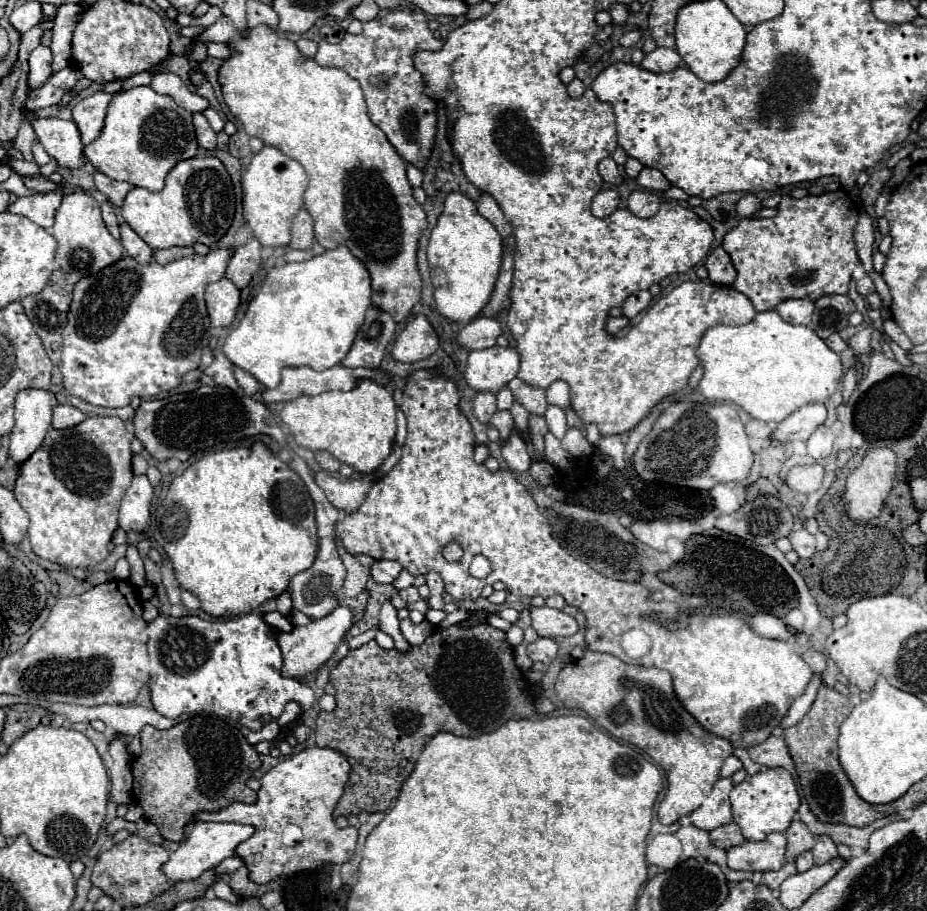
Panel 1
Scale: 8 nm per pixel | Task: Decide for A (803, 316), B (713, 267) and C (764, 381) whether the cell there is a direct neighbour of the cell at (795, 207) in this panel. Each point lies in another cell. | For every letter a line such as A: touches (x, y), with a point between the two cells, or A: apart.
A: touches (795, 298)
B: touches (732, 263)
C: touches (765, 311)

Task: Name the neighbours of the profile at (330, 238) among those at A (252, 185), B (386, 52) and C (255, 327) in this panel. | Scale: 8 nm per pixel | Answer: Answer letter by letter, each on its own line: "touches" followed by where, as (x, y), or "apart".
A: touches (292, 159)
B: touches (366, 106)
C: touches (364, 267)

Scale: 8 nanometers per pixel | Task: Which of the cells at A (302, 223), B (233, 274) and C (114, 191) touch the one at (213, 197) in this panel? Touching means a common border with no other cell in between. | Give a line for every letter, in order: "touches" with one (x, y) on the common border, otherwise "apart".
A: apart
B: apart
C: touches (126, 196)

